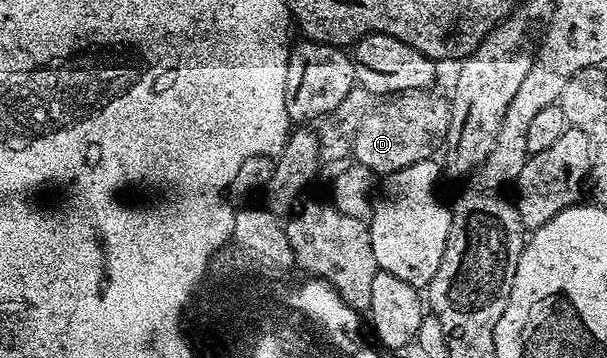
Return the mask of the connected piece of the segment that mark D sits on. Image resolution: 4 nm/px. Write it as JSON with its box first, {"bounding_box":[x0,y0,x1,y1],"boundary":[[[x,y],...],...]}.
{"bounding_box":[352,91,449,177],"boundary":[[[410,91],[400,96],[401,107],[366,114],[353,138],[352,158],[360,166],[385,177],[424,159],[434,158],[433,150],[449,131],[449,107],[439,96],[429,94],[433,93]]]}

